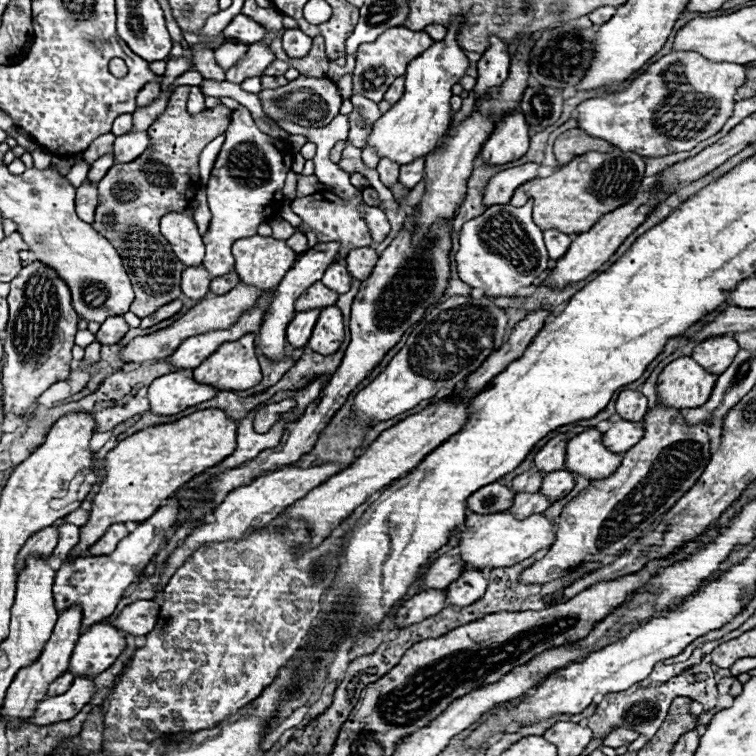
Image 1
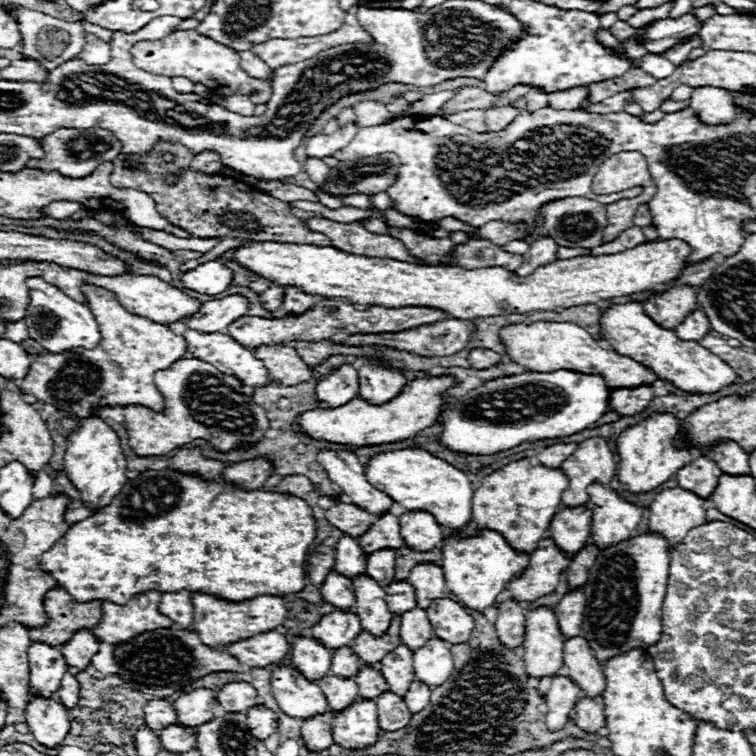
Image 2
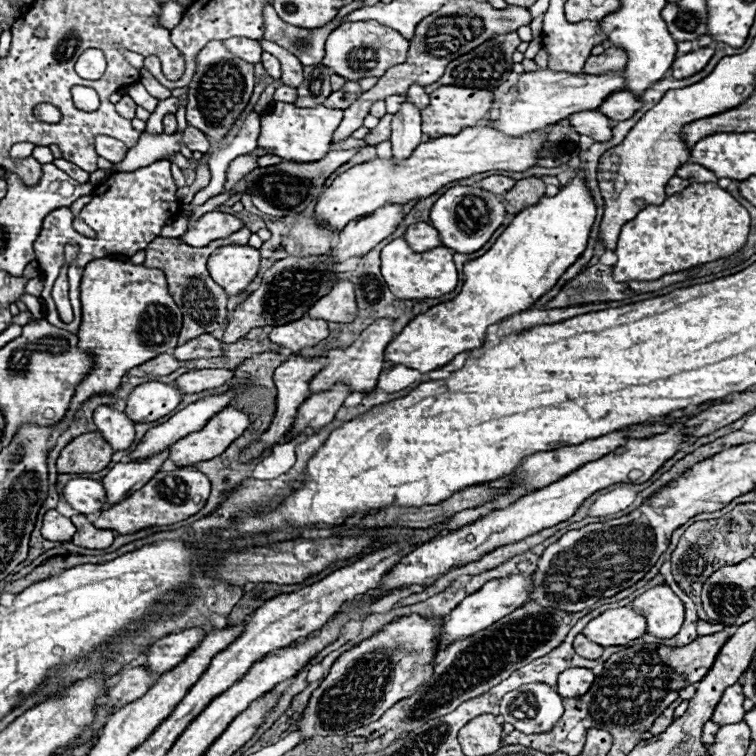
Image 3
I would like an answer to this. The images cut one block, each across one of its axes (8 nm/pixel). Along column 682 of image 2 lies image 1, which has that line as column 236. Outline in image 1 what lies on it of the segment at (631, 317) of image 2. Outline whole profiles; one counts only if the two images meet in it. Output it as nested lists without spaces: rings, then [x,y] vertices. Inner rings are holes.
[[[246,334],[240,340],[222,344],[198,368],[194,368],[194,380],[232,392],[256,386],[262,372],[254,352],[254,338],[254,334]]]

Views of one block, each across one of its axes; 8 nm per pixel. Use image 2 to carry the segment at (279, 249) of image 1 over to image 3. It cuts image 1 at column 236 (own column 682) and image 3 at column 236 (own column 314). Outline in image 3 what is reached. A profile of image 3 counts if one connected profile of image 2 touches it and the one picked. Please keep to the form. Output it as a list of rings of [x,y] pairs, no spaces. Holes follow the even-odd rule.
[[[222,246],[208,258],[208,270],[228,294],[242,294],[258,276],[260,250],[252,246]]]

